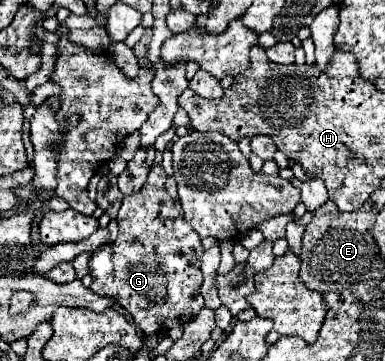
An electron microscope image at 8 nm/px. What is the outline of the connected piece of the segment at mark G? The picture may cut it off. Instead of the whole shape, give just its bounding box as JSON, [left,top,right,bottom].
[89,166,205,336]

